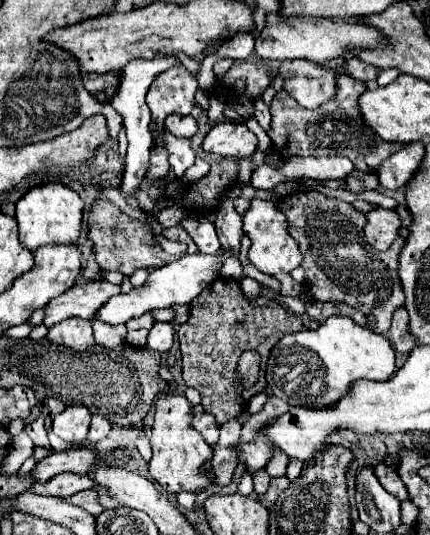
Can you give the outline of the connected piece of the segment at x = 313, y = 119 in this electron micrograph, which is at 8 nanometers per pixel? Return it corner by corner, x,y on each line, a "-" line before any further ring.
341,75
337,79
337,95
335,99
327,101
323,107
317,109
303,109
291,99
285,91
281,91
273,103
271,103
271,131
269,137
273,139
277,151
283,157
289,155
343,155
349,157
355,169
359,171
373,171
377,173
377,167
399,151
399,143
385,143
379,139
361,119
357,111
357,99
365,91
365,83
359,83
347,75

